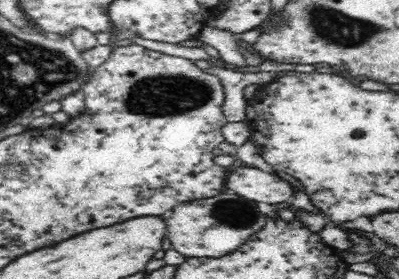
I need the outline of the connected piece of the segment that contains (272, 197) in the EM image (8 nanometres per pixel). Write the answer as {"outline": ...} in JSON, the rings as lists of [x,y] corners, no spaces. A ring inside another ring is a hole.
{"outline":[[[243,166],[233,172],[229,172],[226,177],[225,189],[231,189],[233,192],[257,202],[267,202],[267,204],[279,204],[292,201],[294,198],[294,188],[288,181],[281,178],[274,172],[269,173],[258,167]]]}

